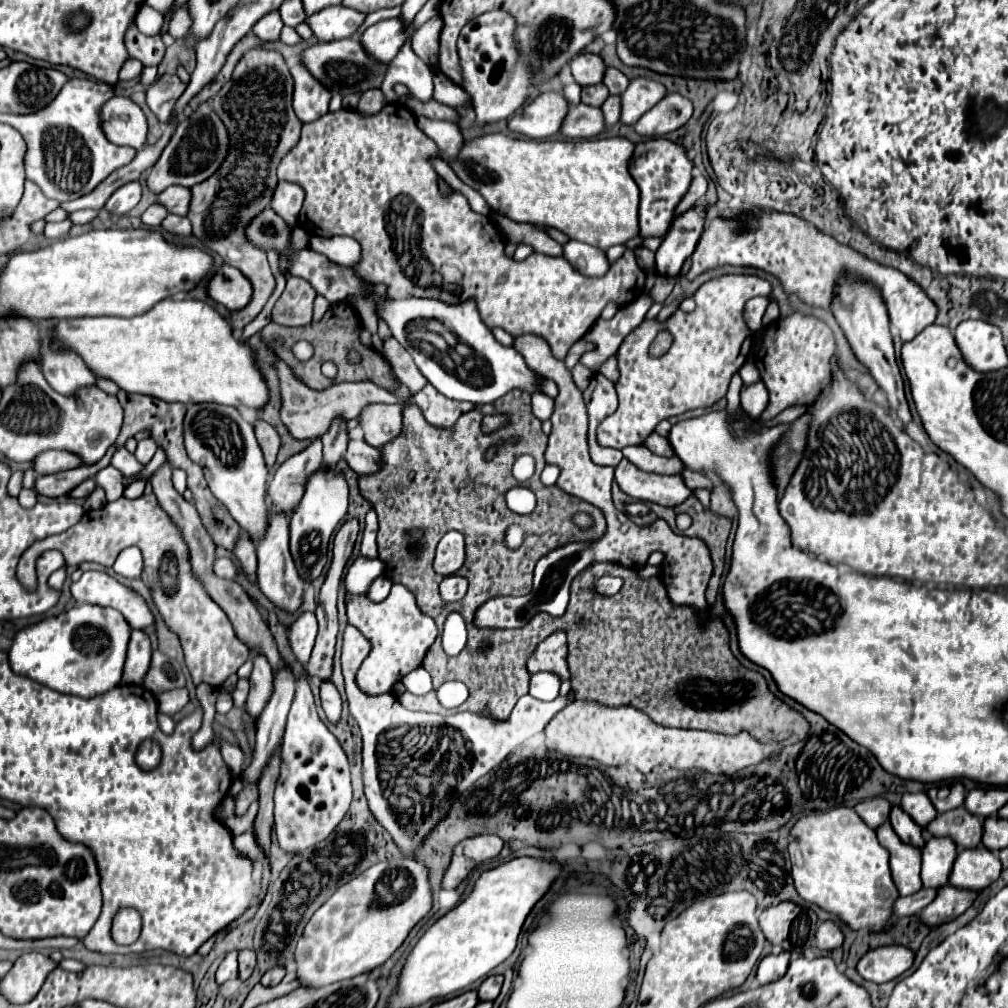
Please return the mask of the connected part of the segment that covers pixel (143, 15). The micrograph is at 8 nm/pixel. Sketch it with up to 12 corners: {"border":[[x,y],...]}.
{"border":[[143,4],[135,18],[139,32],[160,34],[163,14]]}

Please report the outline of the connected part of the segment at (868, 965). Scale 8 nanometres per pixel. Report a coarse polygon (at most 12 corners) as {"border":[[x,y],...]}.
{"border":[[879,946],[857,964],[875,984],[895,980],[913,964],[913,950]]}

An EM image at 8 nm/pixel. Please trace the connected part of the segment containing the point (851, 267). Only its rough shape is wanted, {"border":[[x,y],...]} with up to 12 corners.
{"border":[[801,216],[709,220],[688,280],[719,266],[779,278],[831,310],[843,272],[881,290],[903,342],[937,316],[909,276]]}

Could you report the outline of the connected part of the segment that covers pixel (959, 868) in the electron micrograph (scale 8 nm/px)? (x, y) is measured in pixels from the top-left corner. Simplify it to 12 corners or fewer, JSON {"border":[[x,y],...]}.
{"border":[[961,850],[949,884],[981,892],[1001,874],[995,852]]}

